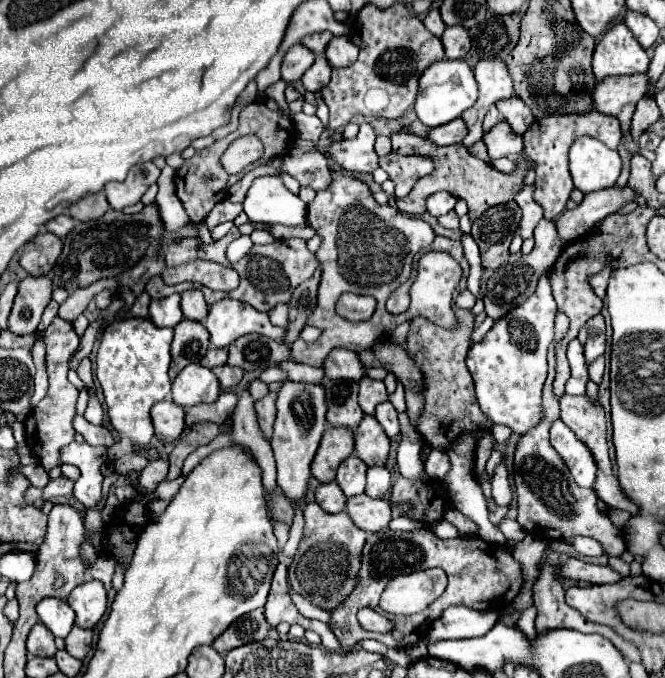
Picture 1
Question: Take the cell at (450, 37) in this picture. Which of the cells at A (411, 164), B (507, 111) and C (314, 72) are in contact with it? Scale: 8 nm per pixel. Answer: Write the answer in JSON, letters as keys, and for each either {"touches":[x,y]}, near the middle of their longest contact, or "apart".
{"A":"apart","B":"apart","C":"apart"}

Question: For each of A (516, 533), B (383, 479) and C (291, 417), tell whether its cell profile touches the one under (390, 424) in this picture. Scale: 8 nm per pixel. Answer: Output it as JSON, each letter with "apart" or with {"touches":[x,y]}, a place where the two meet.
{"A":"apart","B":"apart","C":"apart"}

